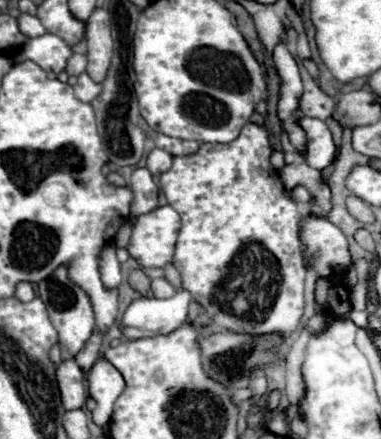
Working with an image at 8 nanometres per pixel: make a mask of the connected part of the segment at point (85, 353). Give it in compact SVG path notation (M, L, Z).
M94 330L92 338L90 338L90 340L86 342L86 346L76 354L76 362L78 362L78 366L80 366L84 372L88 372L88 370L94 366L98 354L100 354L100 346L102 346L102 336L100 336L98 330Z

